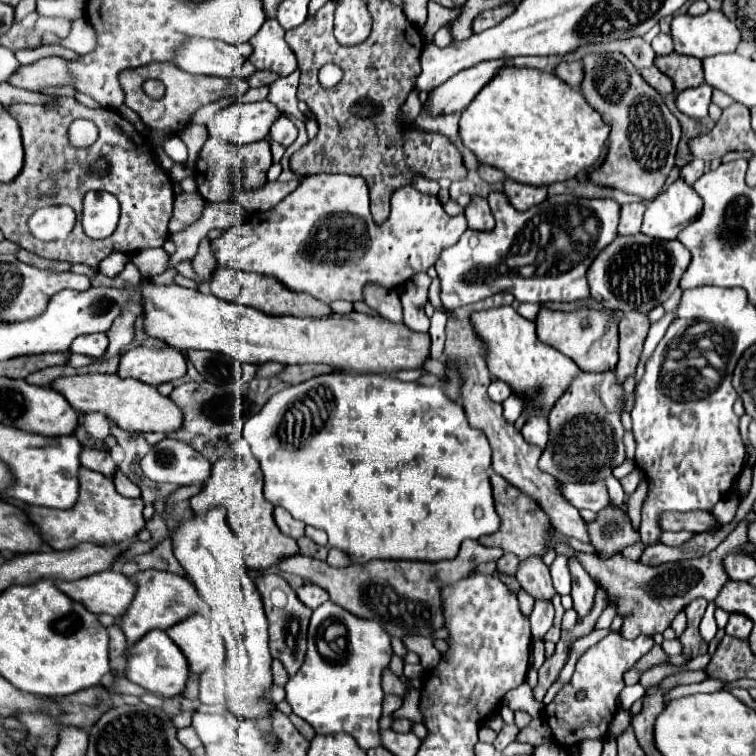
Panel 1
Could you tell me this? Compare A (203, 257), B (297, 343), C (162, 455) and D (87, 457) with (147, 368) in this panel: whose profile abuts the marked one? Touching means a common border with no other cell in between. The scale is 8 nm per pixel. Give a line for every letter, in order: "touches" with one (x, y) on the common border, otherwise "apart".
A: apart
B: touches (177, 349)
C: apart
D: apart

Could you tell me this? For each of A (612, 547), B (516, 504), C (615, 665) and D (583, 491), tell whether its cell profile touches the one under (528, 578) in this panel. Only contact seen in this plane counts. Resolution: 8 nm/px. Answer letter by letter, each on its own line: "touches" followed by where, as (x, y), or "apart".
A: apart
B: touches (531, 555)
C: apart
D: apart

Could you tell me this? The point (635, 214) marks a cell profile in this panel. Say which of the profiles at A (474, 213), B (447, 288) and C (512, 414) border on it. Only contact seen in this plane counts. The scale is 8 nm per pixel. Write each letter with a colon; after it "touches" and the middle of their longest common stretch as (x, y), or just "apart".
A: apart
B: touches (619, 220)
C: apart

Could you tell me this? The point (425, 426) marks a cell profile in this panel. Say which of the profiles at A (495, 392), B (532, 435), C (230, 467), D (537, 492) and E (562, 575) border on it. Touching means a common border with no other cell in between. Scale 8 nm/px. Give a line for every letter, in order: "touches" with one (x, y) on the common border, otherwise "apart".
A: apart
B: apart
C: touches (263, 481)
D: touches (479, 430)
E: apart

